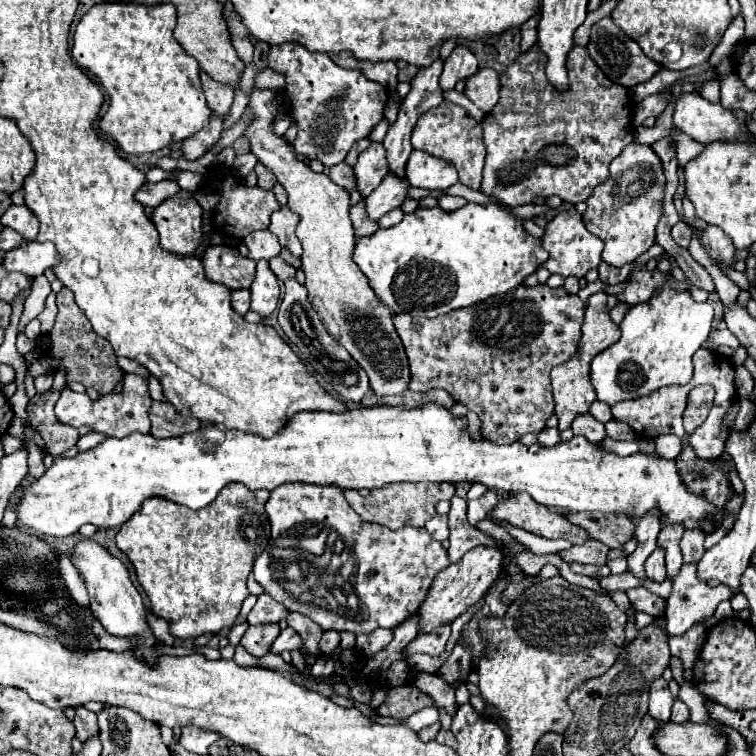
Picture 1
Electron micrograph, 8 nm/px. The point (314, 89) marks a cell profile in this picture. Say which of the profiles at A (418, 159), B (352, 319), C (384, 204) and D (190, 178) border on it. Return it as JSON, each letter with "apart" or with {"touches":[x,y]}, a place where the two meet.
{"A":"apart","B":{"touches":[294,149]},"C":"apart","D":"apart"}

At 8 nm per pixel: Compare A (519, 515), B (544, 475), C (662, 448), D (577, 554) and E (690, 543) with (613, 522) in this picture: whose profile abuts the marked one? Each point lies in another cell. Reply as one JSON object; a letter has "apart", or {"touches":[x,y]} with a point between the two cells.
{"A":{"touches":[576,525]},"B":{"touches":[601,512]},"C":"apart","D":{"touches":[600,541]},"E":"apart"}

